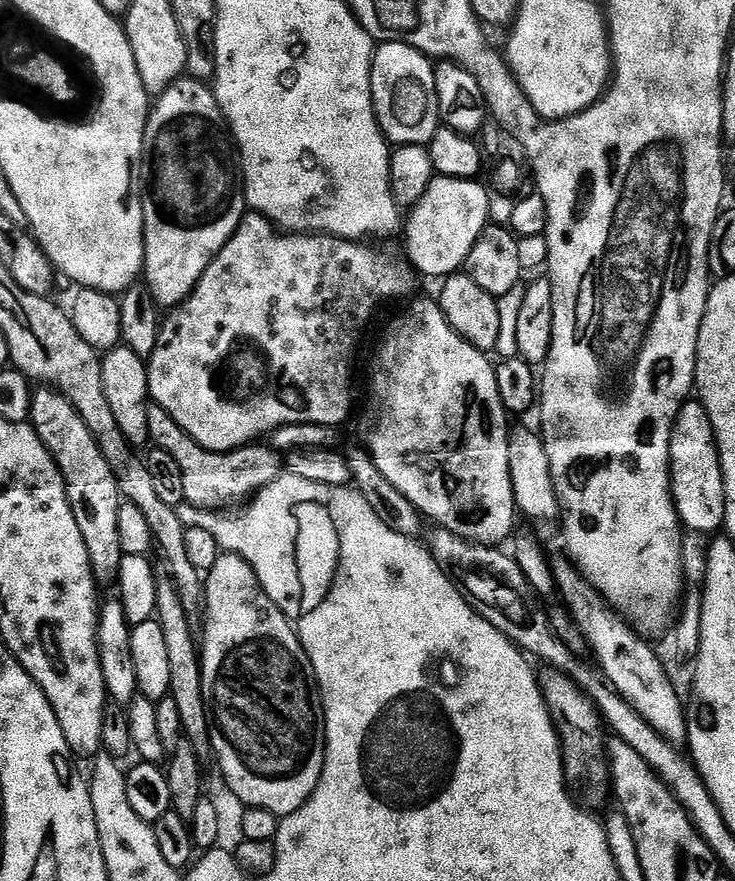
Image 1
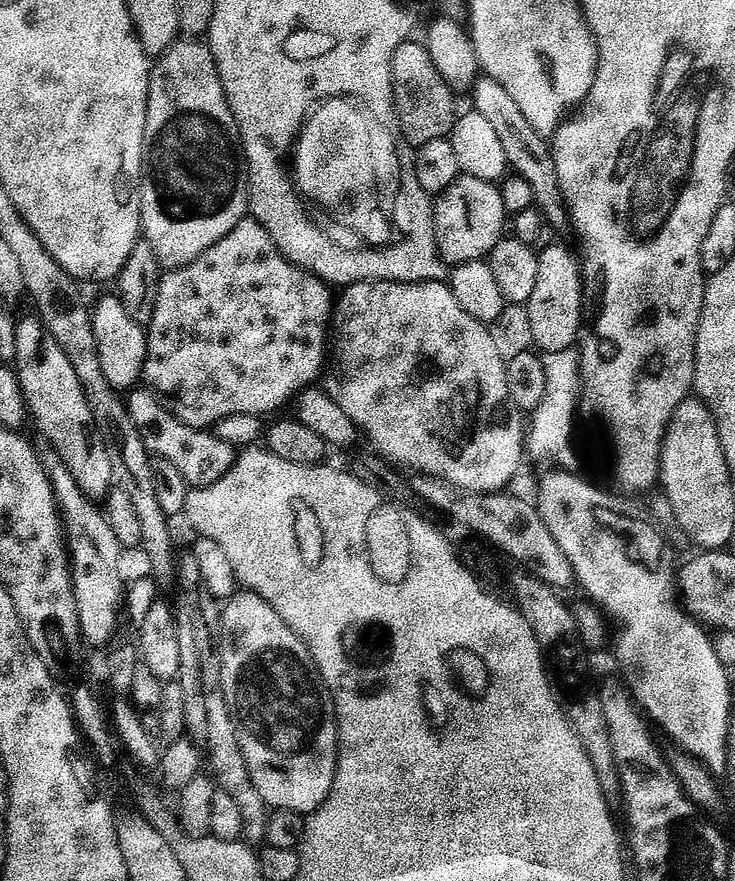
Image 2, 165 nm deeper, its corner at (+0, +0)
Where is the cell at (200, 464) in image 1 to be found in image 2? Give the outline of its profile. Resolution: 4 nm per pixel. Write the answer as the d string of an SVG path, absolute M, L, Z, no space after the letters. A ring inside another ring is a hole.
M133 391L127 397L129 400L126 400L126 407L137 428L147 433L146 443L149 453L171 462L184 475L189 489L213 488L232 469L234 463L233 457L231 455L228 457L229 449L224 441L217 440L211 431L185 427L151 391L140 391Z

